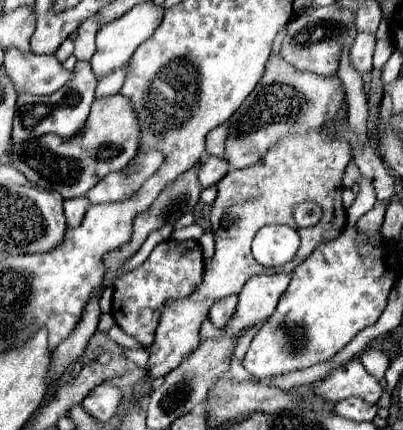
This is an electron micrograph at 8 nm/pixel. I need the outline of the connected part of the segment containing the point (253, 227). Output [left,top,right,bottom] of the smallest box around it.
[131,130,351,404]

